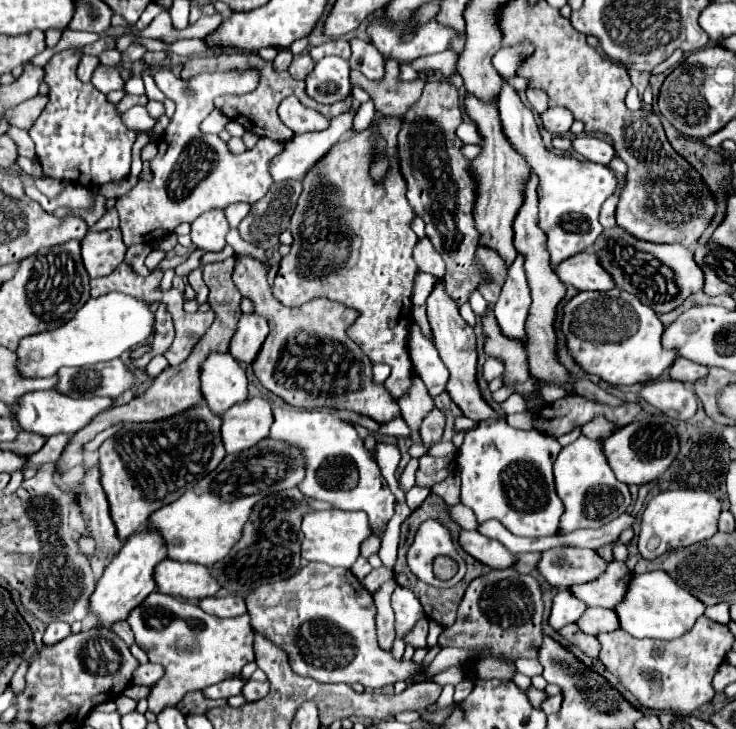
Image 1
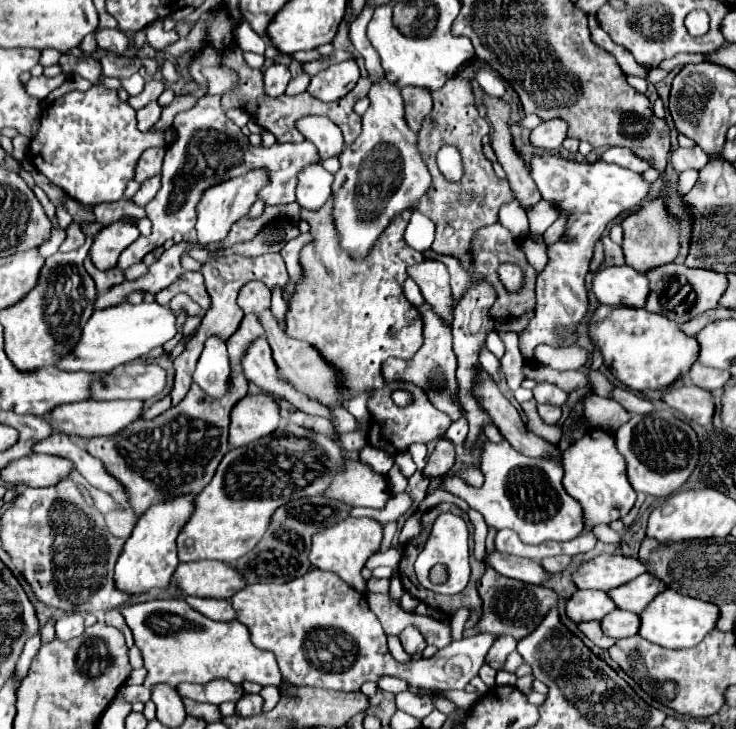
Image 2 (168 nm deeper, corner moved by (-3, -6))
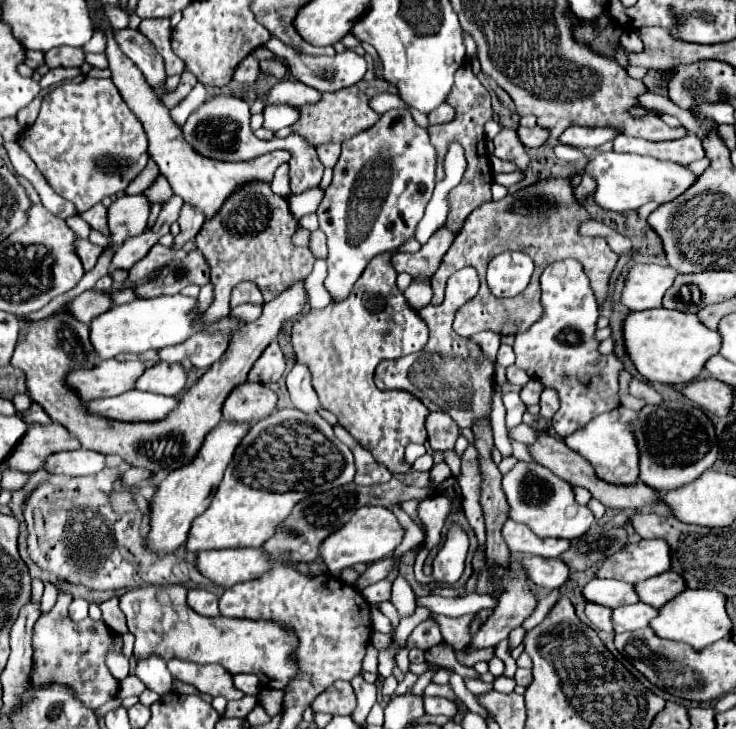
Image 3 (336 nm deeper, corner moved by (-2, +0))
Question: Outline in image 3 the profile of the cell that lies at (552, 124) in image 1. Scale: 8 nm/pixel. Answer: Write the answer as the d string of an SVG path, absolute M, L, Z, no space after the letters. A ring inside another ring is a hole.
M534 126L534 128L518 128L518 138L526 148L538 148L548 140L548 130L544 130L542 126Z

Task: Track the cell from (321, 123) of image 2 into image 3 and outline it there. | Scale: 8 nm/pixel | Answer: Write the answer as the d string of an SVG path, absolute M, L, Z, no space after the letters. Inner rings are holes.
M328 142L328 144L316 146L316 150L318 150L318 156L320 156L320 162L328 168L334 168L334 164L338 162L338 156L340 156L340 144Z

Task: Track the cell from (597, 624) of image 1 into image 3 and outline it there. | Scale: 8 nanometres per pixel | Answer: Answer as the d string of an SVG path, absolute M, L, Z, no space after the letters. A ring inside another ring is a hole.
M632 604L632 606L618 606L612 612L612 622L614 622L614 630L620 632L628 632L628 630L642 630L650 624L650 620L658 616L656 608L650 608L648 604Z

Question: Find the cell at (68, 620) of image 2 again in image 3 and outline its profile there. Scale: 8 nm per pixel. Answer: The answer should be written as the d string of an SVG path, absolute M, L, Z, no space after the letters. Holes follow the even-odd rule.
M74 598L70 604L70 618L74 622L80 622L88 616L88 602L84 598Z

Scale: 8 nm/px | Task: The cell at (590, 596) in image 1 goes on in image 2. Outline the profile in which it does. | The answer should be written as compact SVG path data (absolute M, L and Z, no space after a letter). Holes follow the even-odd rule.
M641 574L639 578L615 588L615 590L609 590L609 598L615 602L615 606L619 610L629 610L629 612L635 612L635 614L641 614L643 608L655 598L655 594L663 592L667 586L653 578L651 574Z

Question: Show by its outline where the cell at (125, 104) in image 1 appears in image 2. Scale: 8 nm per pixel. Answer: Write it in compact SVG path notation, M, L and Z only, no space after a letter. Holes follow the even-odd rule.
M149 80L149 82L145 84L145 90L143 90L139 96L129 98L129 104L131 104L135 110L139 110L139 108L147 106L149 102L155 102L163 90L165 90L165 84L163 84L163 82Z

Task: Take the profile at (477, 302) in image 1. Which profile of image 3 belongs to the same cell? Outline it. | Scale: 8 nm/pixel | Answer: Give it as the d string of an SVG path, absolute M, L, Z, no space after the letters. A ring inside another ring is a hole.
M502 344L500 350L498 350L498 358L496 358L496 362L498 362L500 366L504 366L504 368L512 366L512 364L514 364L514 352L512 352L512 346Z

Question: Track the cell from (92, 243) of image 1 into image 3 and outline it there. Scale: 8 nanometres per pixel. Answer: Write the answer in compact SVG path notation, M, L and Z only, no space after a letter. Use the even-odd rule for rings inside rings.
M146 194L120 196L108 208L108 224L114 246L120 246L126 238L138 236L146 230L150 216L150 200Z

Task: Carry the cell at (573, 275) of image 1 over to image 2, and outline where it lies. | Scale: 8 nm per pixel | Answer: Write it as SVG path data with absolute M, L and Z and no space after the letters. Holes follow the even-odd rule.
M631 266L599 268L593 274L591 292L599 304L643 308L647 300L647 278Z

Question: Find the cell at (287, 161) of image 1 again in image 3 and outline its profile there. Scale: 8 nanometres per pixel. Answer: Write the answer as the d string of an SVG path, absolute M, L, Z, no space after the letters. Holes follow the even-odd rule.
M318 186L318 188L312 188L312 190L306 190L306 192L302 192L302 194L292 194L292 196L288 196L292 214L300 220L304 214L316 212L316 208L320 206L322 196L324 196L324 192L320 190L320 186Z

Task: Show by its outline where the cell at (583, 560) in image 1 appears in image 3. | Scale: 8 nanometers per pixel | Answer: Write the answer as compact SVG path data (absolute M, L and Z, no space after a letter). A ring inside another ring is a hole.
M640 540L624 546L604 564L600 564L598 578L616 578L636 584L650 576L664 574L672 568L670 546L666 540Z

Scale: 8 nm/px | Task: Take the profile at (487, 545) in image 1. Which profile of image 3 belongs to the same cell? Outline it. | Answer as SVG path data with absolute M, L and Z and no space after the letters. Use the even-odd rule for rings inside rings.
M528 556L522 560L528 578L540 586L540 588L548 588L548 590L556 590L560 586L564 586L570 578L570 568L560 560L560 558L540 558L540 556Z

